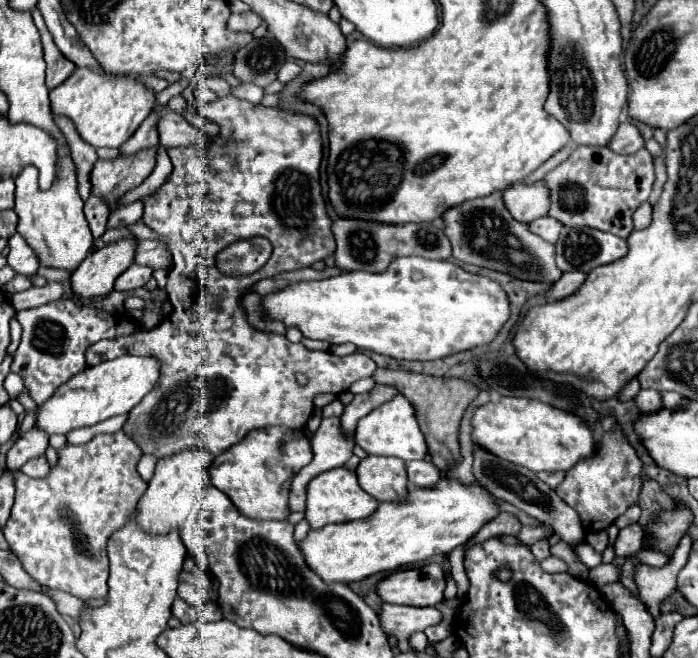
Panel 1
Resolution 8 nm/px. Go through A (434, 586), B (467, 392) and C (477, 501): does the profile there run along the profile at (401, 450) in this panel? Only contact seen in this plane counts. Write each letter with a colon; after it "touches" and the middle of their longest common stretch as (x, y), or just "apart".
A: apart
B: touches (416, 418)
C: apart

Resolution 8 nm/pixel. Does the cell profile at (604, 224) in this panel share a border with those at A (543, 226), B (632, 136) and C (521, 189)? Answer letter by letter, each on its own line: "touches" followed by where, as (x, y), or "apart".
A: touches (555, 219)
B: touches (622, 153)
C: touches (548, 196)

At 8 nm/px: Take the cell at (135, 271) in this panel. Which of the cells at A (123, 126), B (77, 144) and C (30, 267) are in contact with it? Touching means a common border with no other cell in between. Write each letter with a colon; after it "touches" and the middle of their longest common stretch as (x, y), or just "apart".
A: apart
B: apart
C: apart

